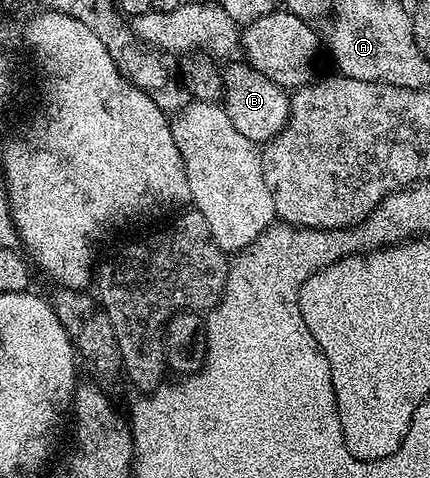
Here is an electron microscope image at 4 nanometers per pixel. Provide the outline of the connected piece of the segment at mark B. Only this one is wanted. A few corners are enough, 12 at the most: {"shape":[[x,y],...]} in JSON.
{"shape":[[246,62],[224,65],[223,107],[252,144],[275,139],[290,93]]}

